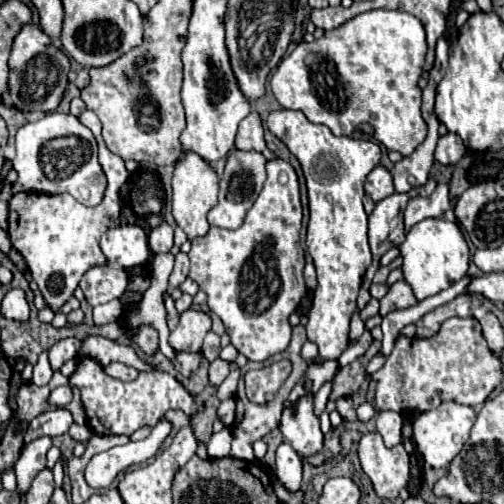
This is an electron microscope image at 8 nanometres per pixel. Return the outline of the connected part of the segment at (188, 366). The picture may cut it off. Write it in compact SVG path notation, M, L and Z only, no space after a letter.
M176 353L176 359L172 361L174 369L180 371L182 375L192 375L192 371L198 367L200 355L198 353Z

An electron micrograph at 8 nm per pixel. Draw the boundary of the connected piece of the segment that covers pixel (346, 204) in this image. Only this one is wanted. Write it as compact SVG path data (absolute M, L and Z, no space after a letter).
M278 109L268 115L266 123L300 161L306 177L310 205L306 245L318 273L318 287L314 289L312 307L308 311L306 333L308 341L318 345L314 361L324 363L328 359L338 359L348 347L348 323L356 313L362 275L372 263L362 197L366 175L380 163L380 145L366 139L336 137L326 125L310 123L302 111Z

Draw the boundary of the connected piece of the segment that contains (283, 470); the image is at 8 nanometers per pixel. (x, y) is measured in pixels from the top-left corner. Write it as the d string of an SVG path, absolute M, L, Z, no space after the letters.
M282 443L276 451L276 477L288 491L298 491L302 485L302 457L290 443Z

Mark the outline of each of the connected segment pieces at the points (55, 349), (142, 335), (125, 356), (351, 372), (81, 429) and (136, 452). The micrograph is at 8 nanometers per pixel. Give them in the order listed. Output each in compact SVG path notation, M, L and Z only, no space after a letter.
M62 339L50 347L50 365L54 371L58 371L68 359L74 359L78 355L80 341L74 339Z
M140 327L138 335L134 335L132 341L138 343L138 347L148 355L152 355L158 349L158 333L152 327Z
M89 336L82 343L80 355L92 355L100 361L100 365L110 365L112 361L122 361L130 367L136 367L138 371L154 371L154 365L142 361L132 345L120 345L106 337Z
M374 341L372 347L368 349L368 353L366 353L364 357L358 357L354 363L350 363L348 367L344 367L344 369L340 369L340 371L336 373L336 379L334 379L334 391L332 391L330 399L354 395L354 393L360 389L360 385L362 385L362 381L364 381L364 375L366 375L364 367L366 367L366 363L380 351L378 347L380 347L380 343Z
M76 423L68 429L68 433L70 433L72 439L82 441L82 443L86 443L86 441L92 437L92 431L90 431L86 425L76 425Z
M160 421L158 425L152 427L152 433L146 439L136 443L130 441L126 445L112 447L106 453L94 455L86 467L86 483L96 489L108 487L116 479L116 475L126 467L144 463L150 457L154 457L162 441L168 437L168 433L170 433L170 423Z

